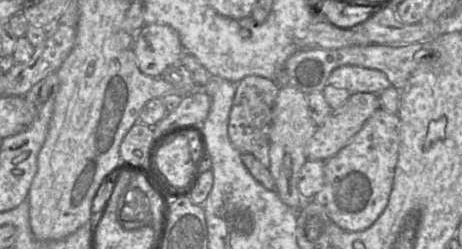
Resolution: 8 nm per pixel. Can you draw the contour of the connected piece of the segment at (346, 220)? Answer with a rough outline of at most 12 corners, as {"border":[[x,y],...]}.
{"border":[[379,108],[324,162],[312,200],[343,230],[385,210],[401,141]]}

